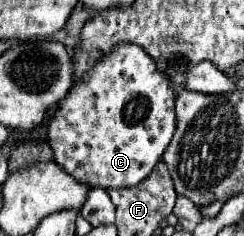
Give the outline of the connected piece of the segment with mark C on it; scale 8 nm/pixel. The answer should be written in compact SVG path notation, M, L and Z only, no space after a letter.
M119 44L89 68L81 80L75 80L67 96L59 102L55 116L47 126L47 140L53 148L53 162L57 162L69 176L89 188L131 188L149 176L149 172L163 160L163 154L175 134L175 90L171 82L159 72L155 60L135 44Z

